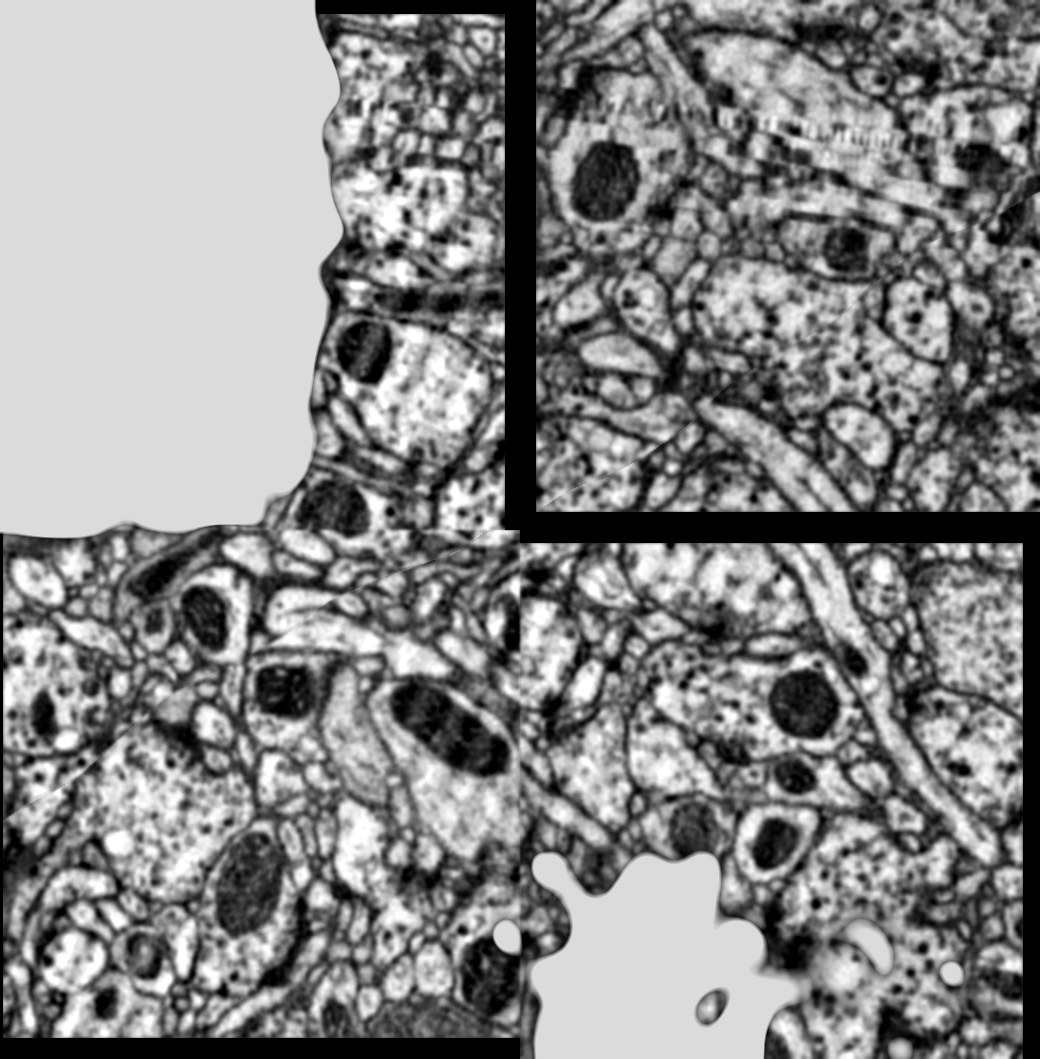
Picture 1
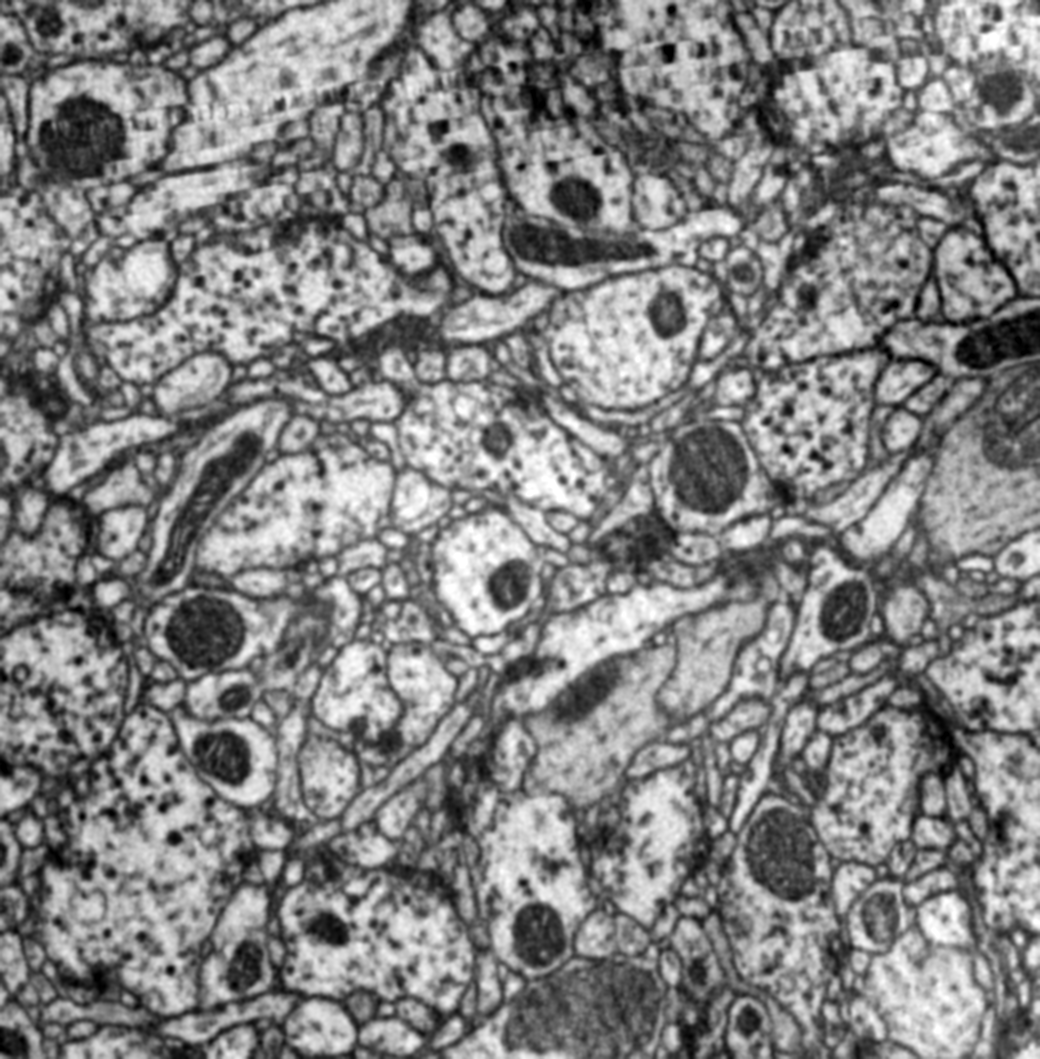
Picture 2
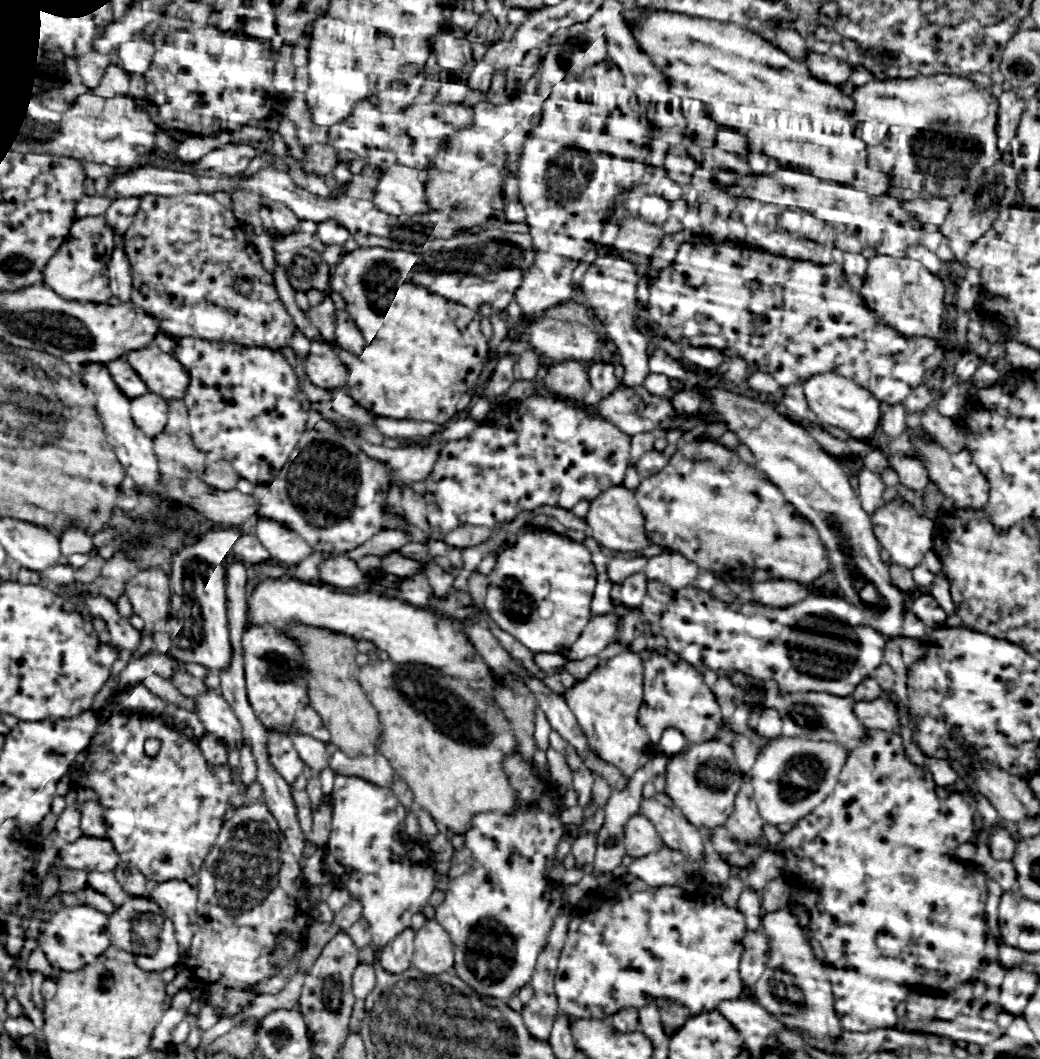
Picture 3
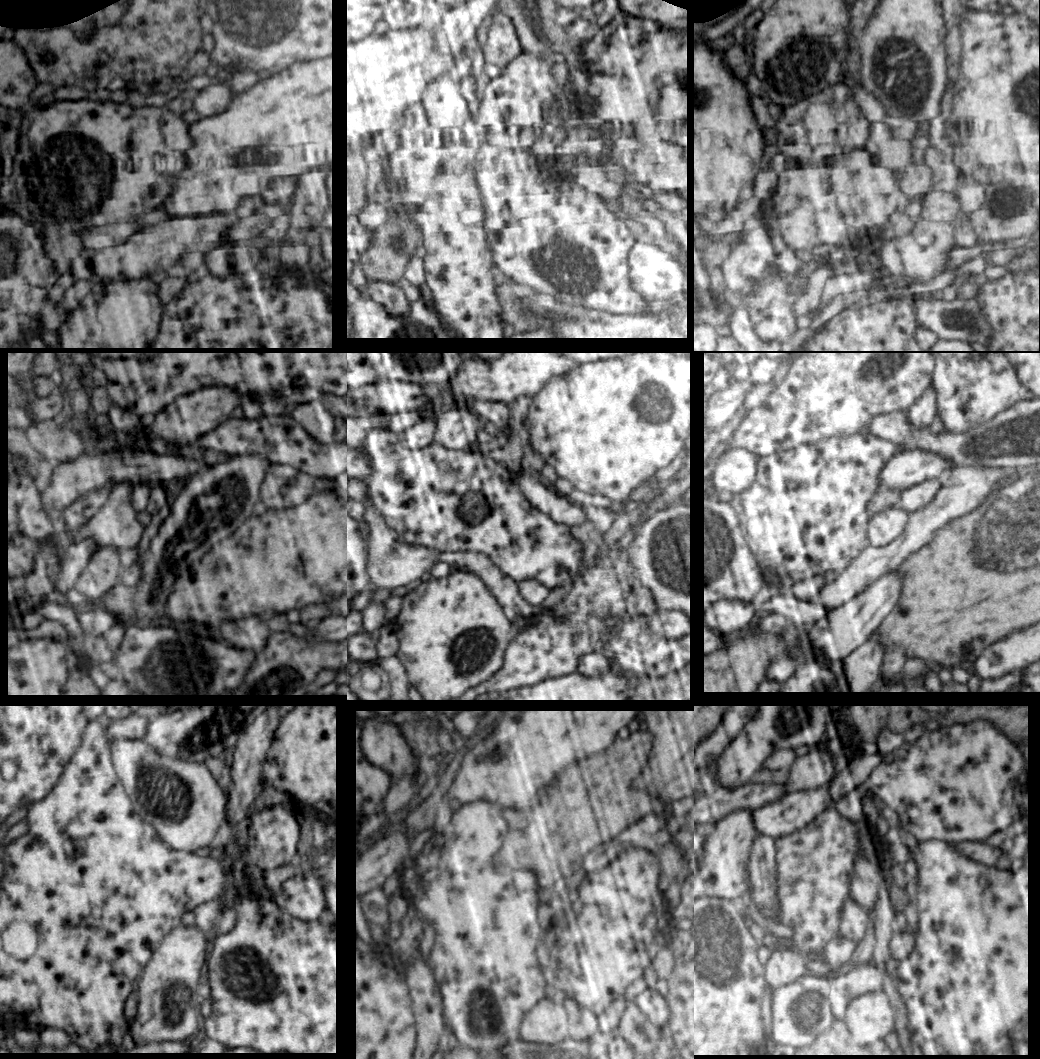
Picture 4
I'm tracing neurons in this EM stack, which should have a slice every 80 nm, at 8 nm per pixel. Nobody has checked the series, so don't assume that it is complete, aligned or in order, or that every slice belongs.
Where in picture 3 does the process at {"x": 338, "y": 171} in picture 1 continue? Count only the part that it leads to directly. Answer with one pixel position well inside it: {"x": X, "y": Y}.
{"x": 408, "y": 139}

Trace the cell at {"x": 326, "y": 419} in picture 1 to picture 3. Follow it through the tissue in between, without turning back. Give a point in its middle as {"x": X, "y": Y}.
{"x": 322, "y": 369}

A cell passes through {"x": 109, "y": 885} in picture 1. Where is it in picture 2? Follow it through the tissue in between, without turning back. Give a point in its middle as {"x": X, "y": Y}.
{"x": 927, "y": 831}

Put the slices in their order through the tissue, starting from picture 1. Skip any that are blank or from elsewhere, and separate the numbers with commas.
1, 3, 2, 4

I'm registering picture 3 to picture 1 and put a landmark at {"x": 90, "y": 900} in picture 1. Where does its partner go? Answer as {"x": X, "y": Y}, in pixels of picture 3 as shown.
{"x": 89, "y": 879}

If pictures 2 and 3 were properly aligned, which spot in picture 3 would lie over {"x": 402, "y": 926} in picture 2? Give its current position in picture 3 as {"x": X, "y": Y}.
{"x": 626, "y": 940}

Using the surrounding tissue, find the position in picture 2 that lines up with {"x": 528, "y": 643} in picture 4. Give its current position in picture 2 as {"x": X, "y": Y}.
{"x": 562, "y": 570}

